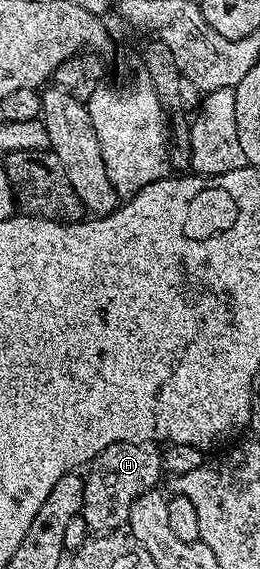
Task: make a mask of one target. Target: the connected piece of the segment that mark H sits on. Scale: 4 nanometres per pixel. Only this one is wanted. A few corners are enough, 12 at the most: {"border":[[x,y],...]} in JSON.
{"border":[[153,441],[105,447],[86,466],[82,516],[118,533],[164,476]]}

